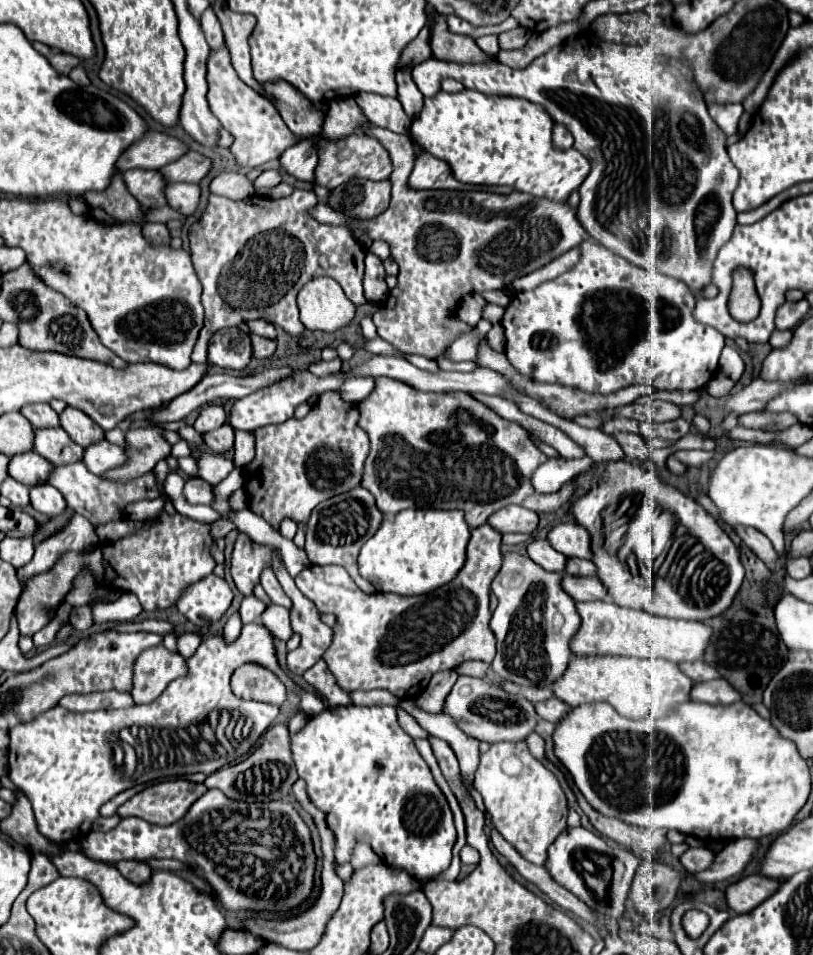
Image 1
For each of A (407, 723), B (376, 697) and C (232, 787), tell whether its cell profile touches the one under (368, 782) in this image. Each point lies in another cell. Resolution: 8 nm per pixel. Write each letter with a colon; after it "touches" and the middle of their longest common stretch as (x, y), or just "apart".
A: touches (401, 726)
B: touches (374, 705)
C: touches (292, 757)

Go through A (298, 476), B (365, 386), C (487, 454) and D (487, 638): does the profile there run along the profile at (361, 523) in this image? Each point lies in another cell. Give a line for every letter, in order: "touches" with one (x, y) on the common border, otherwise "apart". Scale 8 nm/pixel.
A: touches (329, 498)
B: apart
C: touches (373, 498)
D: touches (347, 572)

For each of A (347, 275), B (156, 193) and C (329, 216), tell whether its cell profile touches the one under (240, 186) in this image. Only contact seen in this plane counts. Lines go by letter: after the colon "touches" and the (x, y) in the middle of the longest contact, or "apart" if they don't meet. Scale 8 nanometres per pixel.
A: touches (232, 198)
B: apart
C: apart

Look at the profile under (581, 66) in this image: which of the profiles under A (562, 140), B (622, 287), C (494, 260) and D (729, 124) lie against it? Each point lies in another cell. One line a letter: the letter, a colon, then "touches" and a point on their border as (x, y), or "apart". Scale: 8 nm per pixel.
A: touches (569, 130)
B: touches (671, 276)
C: touches (577, 217)
D: touches (715, 121)

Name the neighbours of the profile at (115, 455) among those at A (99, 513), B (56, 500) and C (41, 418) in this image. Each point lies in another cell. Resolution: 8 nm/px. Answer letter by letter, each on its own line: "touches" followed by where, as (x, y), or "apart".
A: touches (89, 470)
B: apart
C: apart

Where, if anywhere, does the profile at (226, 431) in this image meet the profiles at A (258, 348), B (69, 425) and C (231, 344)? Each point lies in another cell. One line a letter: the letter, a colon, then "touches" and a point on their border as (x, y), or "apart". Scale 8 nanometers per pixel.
A: apart
B: apart
C: apart

